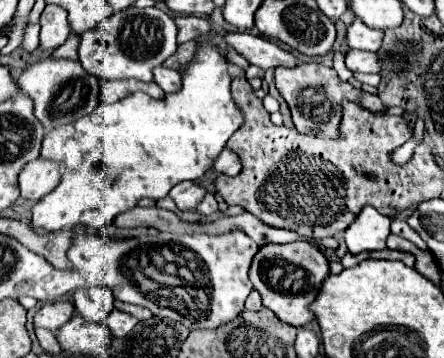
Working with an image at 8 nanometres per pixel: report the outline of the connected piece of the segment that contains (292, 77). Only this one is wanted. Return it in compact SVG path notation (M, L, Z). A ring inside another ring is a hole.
M300 63L294 69L278 67L276 69L276 87L278 87L280 95L286 99L288 107L292 111L294 125L300 133L314 133L320 137L336 137L336 127L342 117L340 101L346 95L356 95L358 103L368 111L384 109L378 95L370 95L370 93L354 89L348 81L340 81L332 67L324 67L322 63Z

